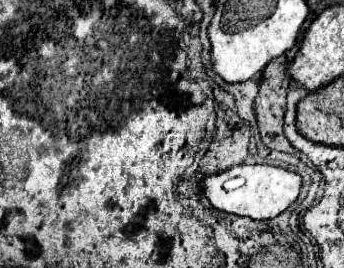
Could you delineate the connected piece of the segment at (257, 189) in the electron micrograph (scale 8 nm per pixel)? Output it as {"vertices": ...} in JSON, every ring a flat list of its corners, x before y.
{"vertices":[[236,165,228,171,206,177,202,181,202,189,210,203,220,211,250,219,274,219,298,199,302,177,276,165]]}

